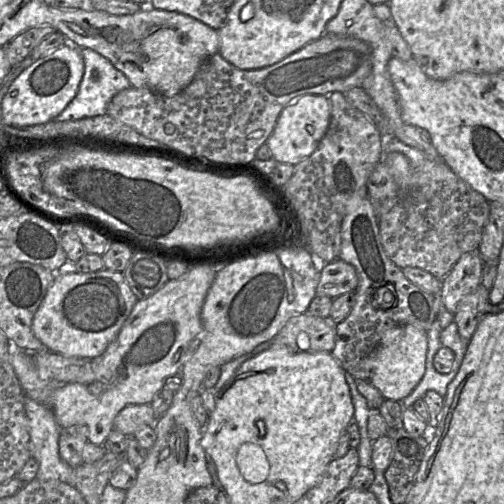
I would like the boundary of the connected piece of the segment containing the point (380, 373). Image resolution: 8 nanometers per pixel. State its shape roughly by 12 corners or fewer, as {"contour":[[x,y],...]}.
{"contour":[[388,329],[371,353],[370,383],[402,401],[426,368],[427,332]]}

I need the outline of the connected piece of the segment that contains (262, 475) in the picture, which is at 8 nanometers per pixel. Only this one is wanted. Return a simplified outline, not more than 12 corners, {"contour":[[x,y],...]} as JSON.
{"contour":[[255,443],[239,447],[236,463],[252,484],[269,474],[267,456]]}

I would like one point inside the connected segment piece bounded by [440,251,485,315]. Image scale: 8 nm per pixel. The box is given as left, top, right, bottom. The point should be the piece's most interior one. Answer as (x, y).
(465, 277)

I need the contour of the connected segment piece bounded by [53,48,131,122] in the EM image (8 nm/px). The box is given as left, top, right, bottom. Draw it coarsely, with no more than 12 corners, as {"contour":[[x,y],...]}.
{"contour":[[79,50],[84,74],[77,94],[53,120],[105,115],[131,87],[107,58]]}

